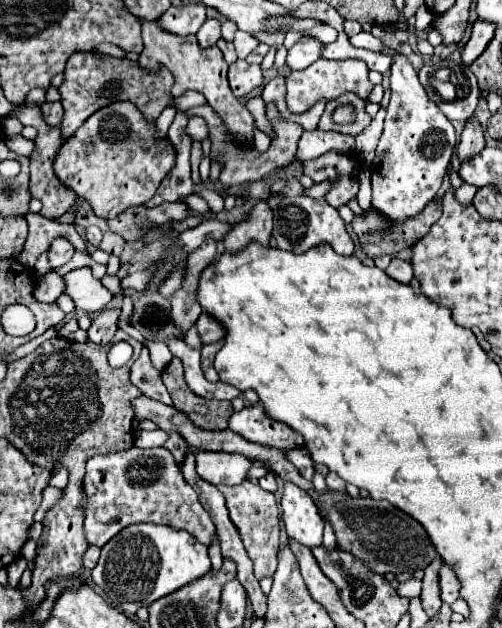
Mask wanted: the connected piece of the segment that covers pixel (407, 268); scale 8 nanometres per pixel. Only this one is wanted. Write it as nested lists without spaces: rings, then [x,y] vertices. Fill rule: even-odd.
[[[393,257],[391,265],[387,267],[387,271],[385,271],[385,273],[387,273],[389,277],[393,277],[395,281],[399,281],[399,283],[409,283],[409,281],[413,279],[411,263],[407,263],[407,261],[399,259],[399,257]]]

